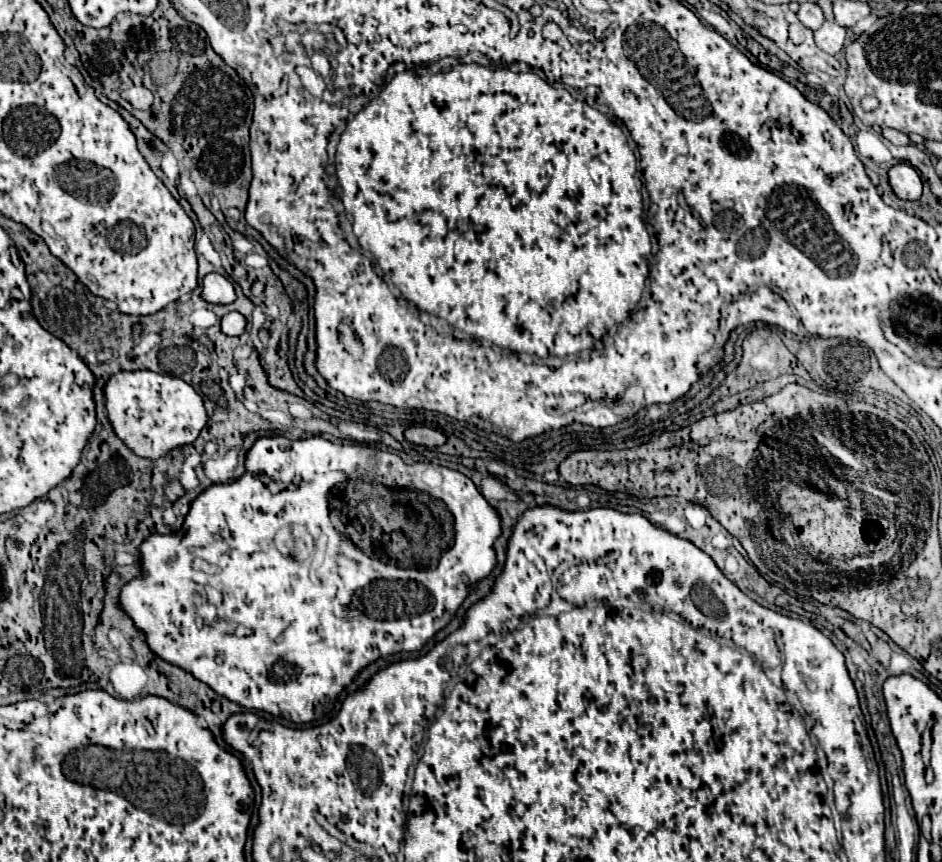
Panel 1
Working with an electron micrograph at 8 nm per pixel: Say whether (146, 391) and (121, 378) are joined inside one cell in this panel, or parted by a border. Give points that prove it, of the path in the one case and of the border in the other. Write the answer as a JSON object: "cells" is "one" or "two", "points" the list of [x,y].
{"cells":"one","points":[[129,390]]}

